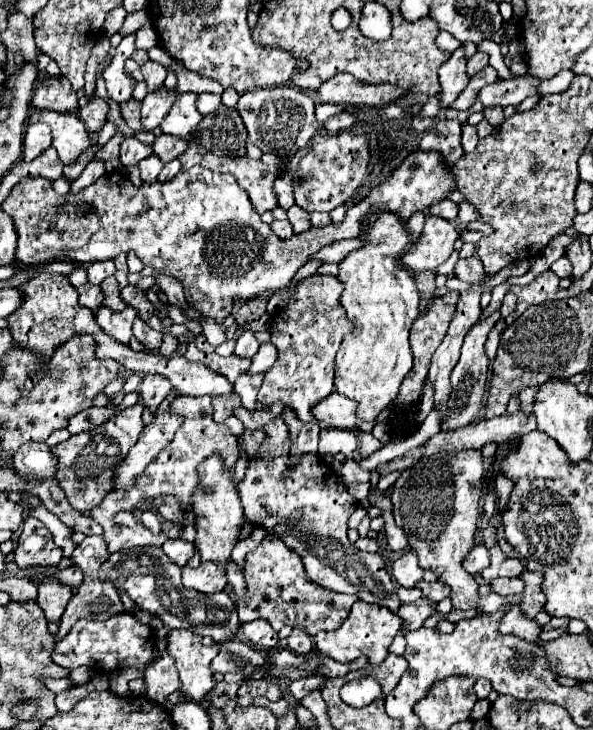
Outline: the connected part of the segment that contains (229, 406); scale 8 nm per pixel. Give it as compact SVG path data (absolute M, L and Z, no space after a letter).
M232 395L232 399L214 399L214 419L224 421L232 415L232 409L240 405L240 397Z

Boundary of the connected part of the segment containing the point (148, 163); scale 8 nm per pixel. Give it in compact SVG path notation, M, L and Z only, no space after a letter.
M150 155L148 159L142 159L142 161L138 163L138 167L140 167L140 171L142 171L142 181L144 181L144 183L156 183L156 177L160 175L164 163L162 163L156 155Z

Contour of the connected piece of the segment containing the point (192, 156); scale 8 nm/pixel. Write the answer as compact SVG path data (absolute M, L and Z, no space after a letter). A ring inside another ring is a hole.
M192 143L190 149L188 149L184 155L180 155L180 163L182 163L182 171L188 171L188 169L194 167L194 165L202 165L202 167L208 167L210 171L216 171L216 173L230 173L230 175L234 175L236 181L238 181L238 185L248 193L248 197L250 197L250 201L252 201L252 205L254 205L254 209L256 209L258 213L272 211L272 209L278 205L276 195L274 195L274 191L272 191L274 179L280 175L280 169L278 169L276 165L264 165L262 161L250 159L250 157L238 157L238 159L216 157L216 155L208 153L204 147L200 147L198 143Z

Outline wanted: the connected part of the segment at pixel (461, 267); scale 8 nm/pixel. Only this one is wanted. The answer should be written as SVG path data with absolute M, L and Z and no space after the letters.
M474 255L470 259L458 259L456 263L456 269L454 269L454 275L460 279L460 281L466 281L466 283L478 283L486 277L486 271L484 271L484 265L480 263L480 259Z

